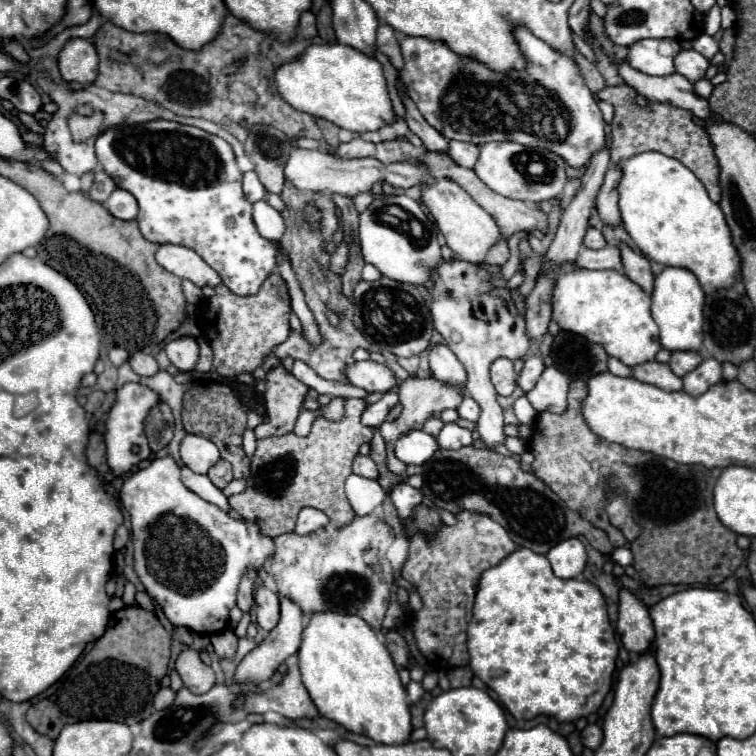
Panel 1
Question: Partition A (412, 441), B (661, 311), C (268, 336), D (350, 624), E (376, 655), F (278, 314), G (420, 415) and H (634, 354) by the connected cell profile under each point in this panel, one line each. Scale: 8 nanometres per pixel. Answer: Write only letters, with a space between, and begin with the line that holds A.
A
B
C F
D E
G
H

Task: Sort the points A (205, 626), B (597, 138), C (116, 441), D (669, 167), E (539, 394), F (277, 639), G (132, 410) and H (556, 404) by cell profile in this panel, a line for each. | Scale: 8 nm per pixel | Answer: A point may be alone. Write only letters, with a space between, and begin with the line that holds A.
A
B
C G
D
E H
F

